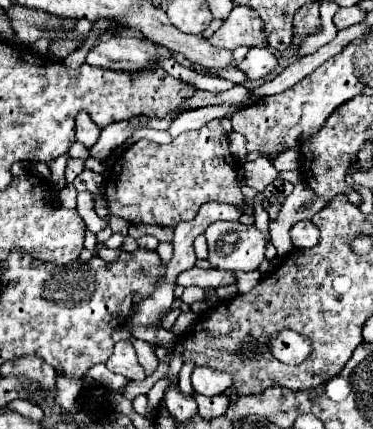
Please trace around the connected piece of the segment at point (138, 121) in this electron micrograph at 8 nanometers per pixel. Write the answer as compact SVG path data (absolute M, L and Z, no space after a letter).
M167 115L163 119L157 119L157 117L133 117L133 119L125 119L125 121L119 121L119 123L113 123L113 125L107 125L103 131L101 131L101 137L99 141L89 149L91 157L99 159L99 161L105 161L113 149L117 149L119 145L123 145L131 133L139 127L151 127L151 129L167 129L169 123L171 123L173 115Z

